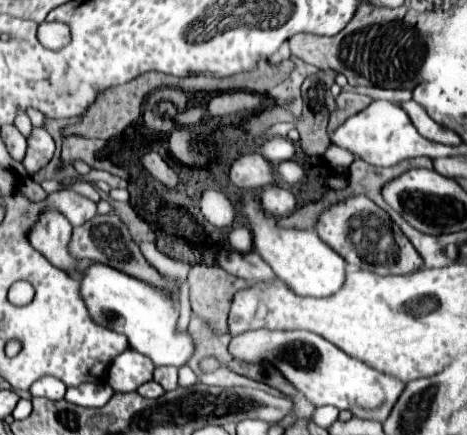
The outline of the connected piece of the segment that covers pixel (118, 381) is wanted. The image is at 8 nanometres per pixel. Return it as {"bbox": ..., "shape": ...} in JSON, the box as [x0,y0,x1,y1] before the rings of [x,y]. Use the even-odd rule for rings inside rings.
{"bbox":[109,349,153,393],"shape":[[[128,349],[109,365],[109,385],[117,393],[137,391],[145,381],[153,379],[152,361],[133,349]]]}

